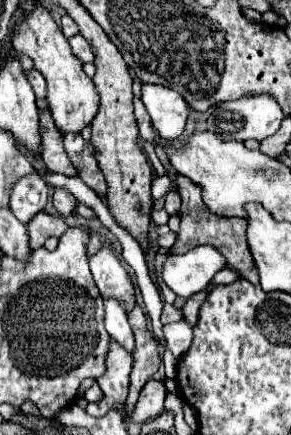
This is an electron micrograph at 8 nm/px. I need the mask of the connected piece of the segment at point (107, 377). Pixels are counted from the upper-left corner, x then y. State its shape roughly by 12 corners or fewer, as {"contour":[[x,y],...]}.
{"contour":[[110,343],[108,369],[98,379],[104,397],[86,411],[126,413],[132,357]]}

